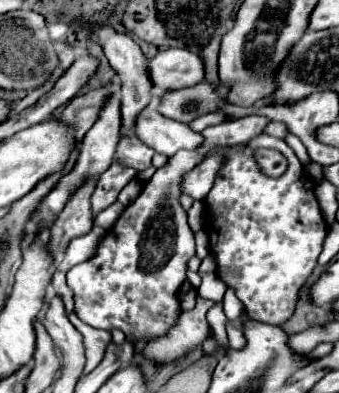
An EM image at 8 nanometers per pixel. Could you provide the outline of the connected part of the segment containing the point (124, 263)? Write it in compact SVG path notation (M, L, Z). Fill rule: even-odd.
M249 115L243 119L233 119L221 125L213 125L201 131L203 143L195 151L179 151L173 157L167 159L167 163L153 173L149 181L145 181L143 191L139 197L125 207L121 217L115 221L115 225L107 231L105 239L99 243L97 253L93 259L87 259L85 263L75 265L67 273L67 283L75 293L75 313L81 321L89 323L97 329L121 329L133 343L139 339L151 339L153 335L163 335L179 317L181 307L177 299L177 291L181 283L187 279L187 261L195 255L195 239L193 231L187 225L187 213L179 203L181 197L181 179L187 171L197 167L209 153L227 147L227 145L245 145L255 135L263 133L263 125L267 123L267 117Z

